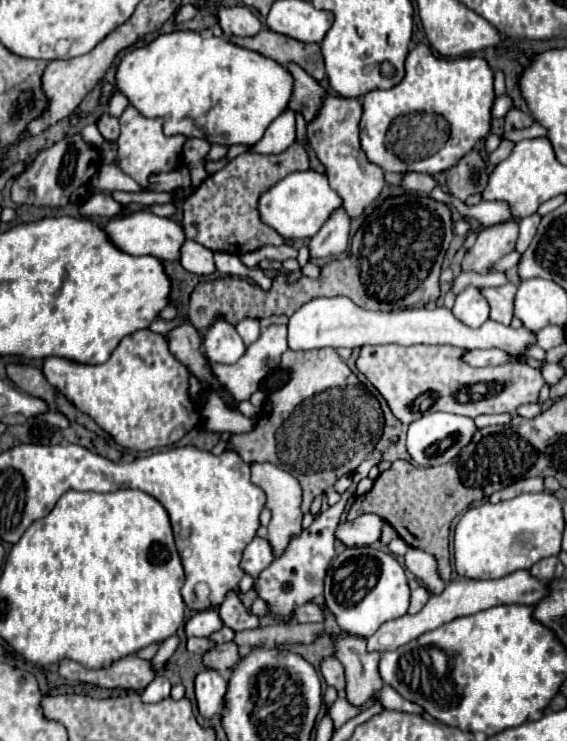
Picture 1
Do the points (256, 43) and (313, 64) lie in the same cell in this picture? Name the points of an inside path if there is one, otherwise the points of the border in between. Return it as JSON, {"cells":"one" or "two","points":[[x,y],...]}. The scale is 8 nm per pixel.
{"cells":"one","points":[[285,48]]}

